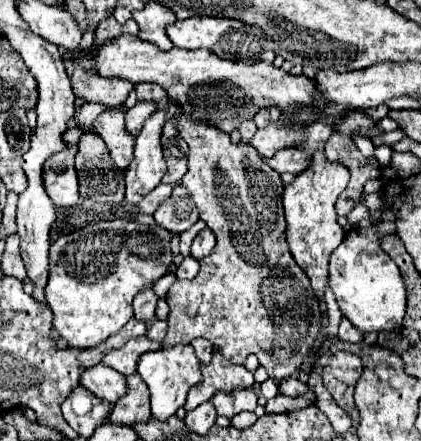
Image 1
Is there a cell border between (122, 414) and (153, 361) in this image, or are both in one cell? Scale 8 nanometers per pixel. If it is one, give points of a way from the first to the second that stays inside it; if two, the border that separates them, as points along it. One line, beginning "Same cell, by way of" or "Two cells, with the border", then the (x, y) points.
Two cells, with the border (137, 373), (140, 375), (140, 378), (142, 378), (142, 380), (148, 385), (151, 398), (152, 416)

